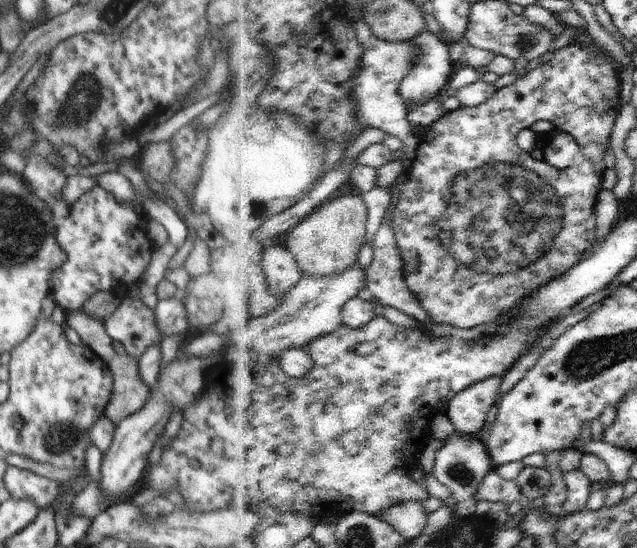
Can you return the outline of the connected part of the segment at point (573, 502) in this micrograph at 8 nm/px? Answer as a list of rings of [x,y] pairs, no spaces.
[[[581,468],[572,470],[571,472],[564,472],[564,480],[570,488],[570,498],[562,506],[564,518],[570,514],[578,514],[584,512],[592,494],[592,480]]]

